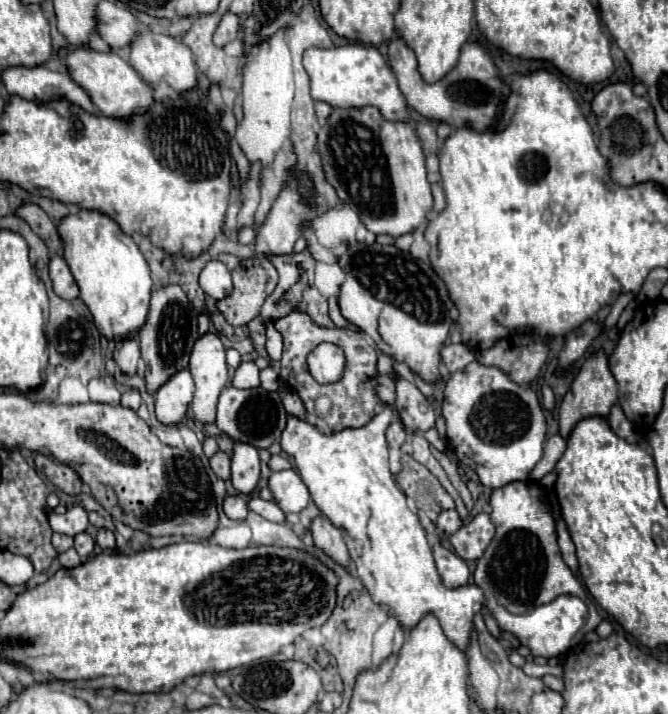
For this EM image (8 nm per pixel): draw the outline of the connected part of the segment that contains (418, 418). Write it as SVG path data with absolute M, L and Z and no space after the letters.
M397 376L395 386L397 386L395 406L407 432L427 432L429 428L433 428L435 410L429 404L429 400L417 390L417 386L401 376Z

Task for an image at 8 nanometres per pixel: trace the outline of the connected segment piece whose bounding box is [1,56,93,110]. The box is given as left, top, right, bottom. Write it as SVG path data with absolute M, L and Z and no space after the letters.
M54 56L44 64L33 68L11 66L1 72L1 78L7 92L21 96L23 100L43 102L41 96L45 88L53 88L57 92L63 92L63 96L67 100L73 100L73 104L81 104L81 108L93 110L87 92L81 86L77 86L66 71L58 68L59 63L58 56Z

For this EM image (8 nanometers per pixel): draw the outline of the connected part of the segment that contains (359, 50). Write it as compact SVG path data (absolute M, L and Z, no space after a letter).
M349 42L333 48L307 48L303 52L303 66L311 80L313 100L341 108L347 108L349 104L357 108L369 104L379 108L385 120L409 120L405 98L397 88L397 80L375 46Z

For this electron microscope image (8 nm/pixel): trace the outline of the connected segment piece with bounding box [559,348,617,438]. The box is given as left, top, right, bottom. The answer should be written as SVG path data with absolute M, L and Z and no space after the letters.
M599 348L593 356L589 356L581 370L577 372L569 392L565 394L561 406L559 406L559 430L561 430L561 436L567 438L569 432L573 430L575 422L587 418L587 416L607 416L611 406L617 402L617 382L609 370L609 362L607 362L607 356L603 352L603 348Z

